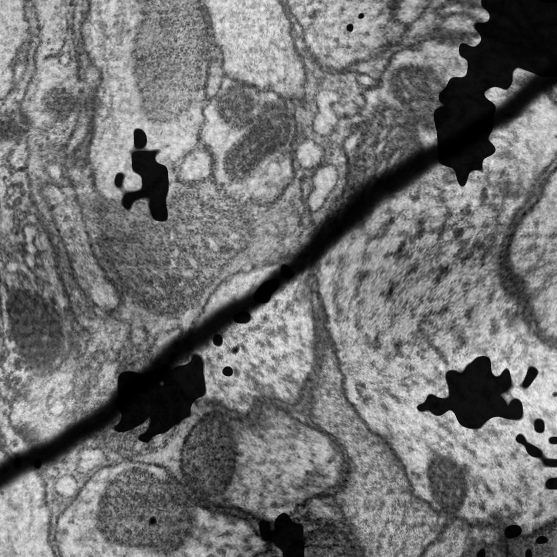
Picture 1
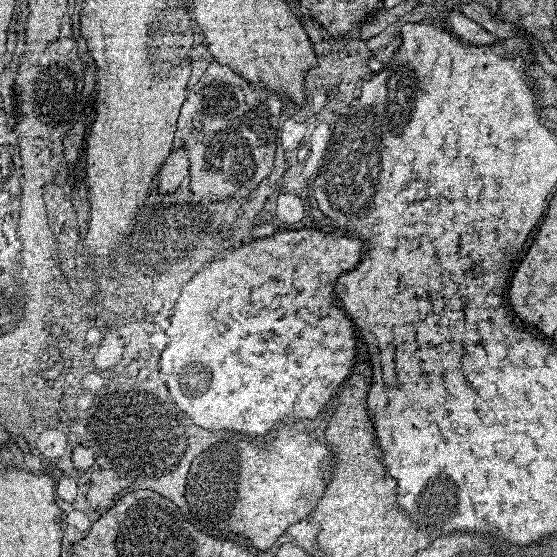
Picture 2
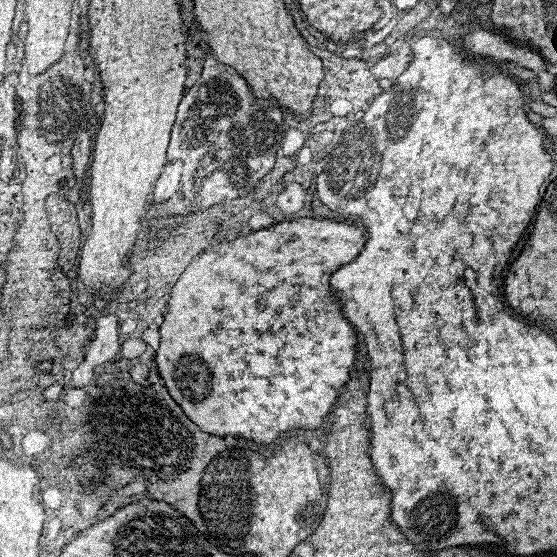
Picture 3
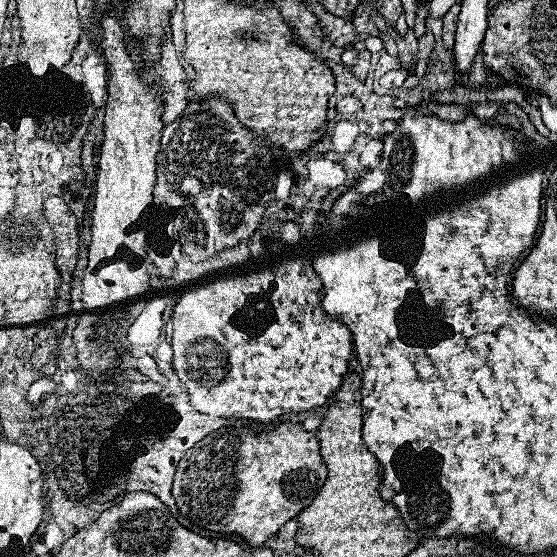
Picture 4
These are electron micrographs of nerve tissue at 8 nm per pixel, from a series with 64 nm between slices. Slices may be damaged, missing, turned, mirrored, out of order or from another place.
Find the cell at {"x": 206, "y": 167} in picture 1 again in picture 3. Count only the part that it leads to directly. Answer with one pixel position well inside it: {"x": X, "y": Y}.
{"x": 166, "y": 186}

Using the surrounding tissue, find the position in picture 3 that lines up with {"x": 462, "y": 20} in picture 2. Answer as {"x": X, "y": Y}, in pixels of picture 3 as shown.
{"x": 463, "y": 22}

